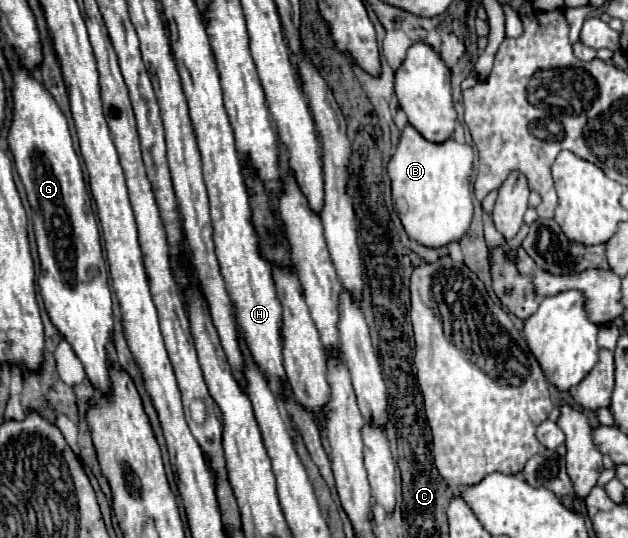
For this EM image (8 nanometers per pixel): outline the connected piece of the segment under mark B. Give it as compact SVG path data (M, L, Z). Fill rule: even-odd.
M406 123L396 153L388 163L388 175L392 181L394 209L410 239L426 247L442 247L464 237L474 213L470 193L472 161L472 145L454 139L432 143Z

